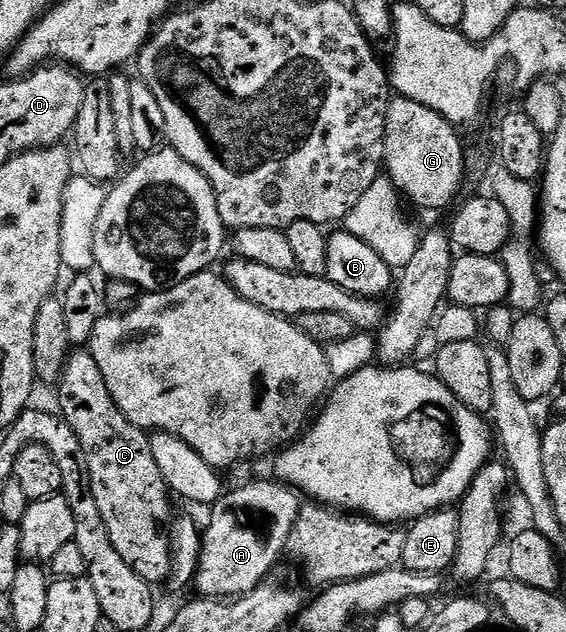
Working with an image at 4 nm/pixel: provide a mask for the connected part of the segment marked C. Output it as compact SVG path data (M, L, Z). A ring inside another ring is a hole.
M74 350L62 380L56 385L59 394L59 410L61 415L72 426L76 438L80 438L80 446L84 446L84 458L88 458L88 474L92 482L92 498L96 498L96 506L100 506L100 518L104 518L104 526L108 530L108 538L112 538L112 546L116 546L120 558L144 578L152 586L159 586L171 579L174 571L174 541L172 529L176 524L174 508L170 505L172 492L167 487L160 467L152 454L150 436L143 429L136 427L116 406L112 394L108 390L108 382L104 382L104 374L100 374L100 366L96 366L96 358L88 350Z

